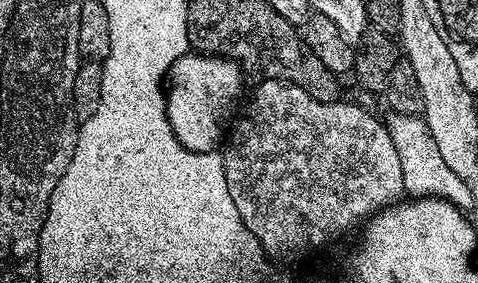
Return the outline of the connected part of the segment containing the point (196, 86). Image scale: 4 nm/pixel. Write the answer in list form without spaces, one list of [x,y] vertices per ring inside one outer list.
[[[188,53],[171,66],[166,88],[167,116],[176,137],[187,149],[213,151],[224,142],[227,118],[239,103],[243,78],[245,75],[239,64],[222,55]]]

